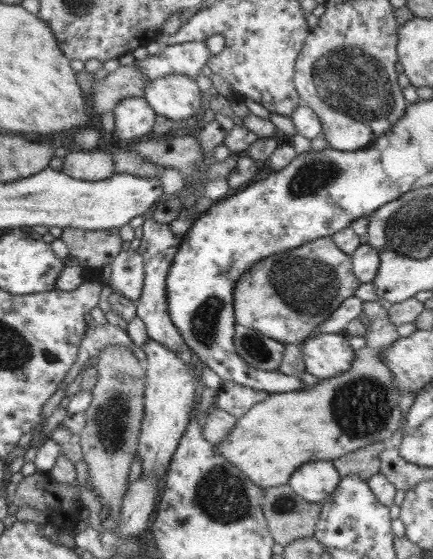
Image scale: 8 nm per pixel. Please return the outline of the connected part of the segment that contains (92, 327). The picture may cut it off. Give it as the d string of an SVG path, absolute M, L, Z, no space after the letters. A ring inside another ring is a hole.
M91 320L81 339L77 361L74 363L65 381L59 384L59 389L61 387L67 387L67 385L75 379L81 367L83 367L87 361L97 359L101 350L107 347L107 345L121 345L121 347L127 347L127 349L131 349L133 355L135 355L141 363L145 363L145 352L131 341L131 337L127 335L127 331L119 326L109 324L108 322L104 325L99 325L99 323Z

